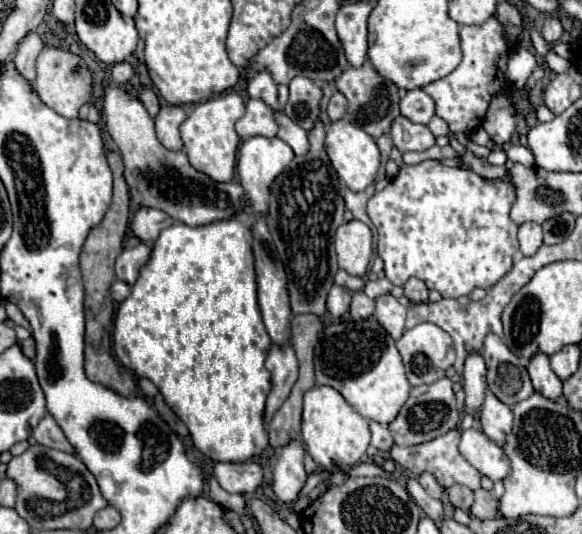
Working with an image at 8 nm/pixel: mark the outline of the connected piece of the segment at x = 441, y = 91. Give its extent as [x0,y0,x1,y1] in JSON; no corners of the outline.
[422,16,532,134]

